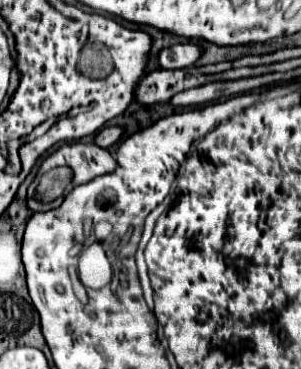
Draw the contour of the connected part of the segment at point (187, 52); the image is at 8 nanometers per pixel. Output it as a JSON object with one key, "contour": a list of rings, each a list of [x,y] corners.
{"contour":[[[176,44],[160,50],[158,66],[162,70],[178,70],[188,68],[200,58],[200,48],[196,44]]]}

